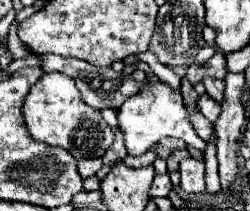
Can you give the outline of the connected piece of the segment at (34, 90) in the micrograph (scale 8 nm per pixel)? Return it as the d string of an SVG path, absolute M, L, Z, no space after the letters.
M45 73L35 85L31 85L23 101L23 117L35 141L59 145L67 149L75 159L103 157L115 141L115 133L103 121L101 111L85 105L77 93L75 81L63 73Z

